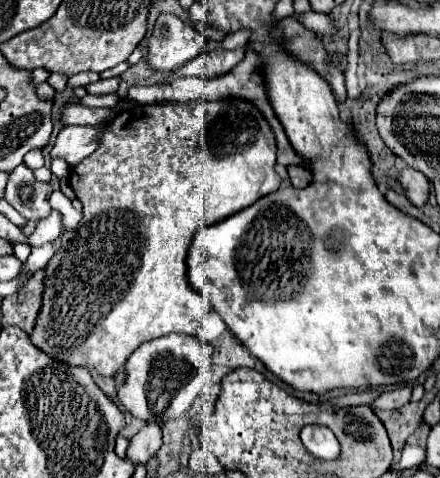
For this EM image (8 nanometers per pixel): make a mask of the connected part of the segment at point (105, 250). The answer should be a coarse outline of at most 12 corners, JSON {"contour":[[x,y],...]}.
{"contour":[[243,98],[135,106],[71,168],[29,340],[115,376],[209,302],[201,226],[279,190]]}

